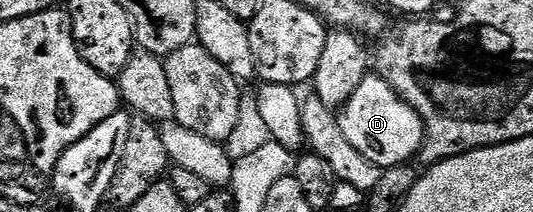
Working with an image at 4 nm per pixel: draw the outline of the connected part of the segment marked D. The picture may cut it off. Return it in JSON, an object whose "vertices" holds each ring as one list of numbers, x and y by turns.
{"vertices":[[378,74,365,77,338,113,339,125,353,148,381,169,414,161,425,143,423,120]]}

